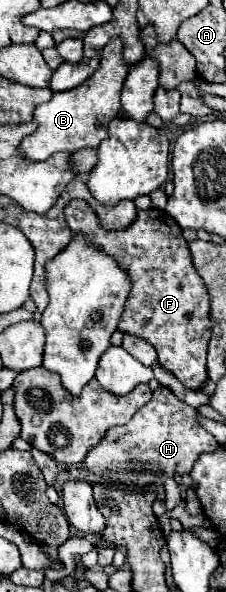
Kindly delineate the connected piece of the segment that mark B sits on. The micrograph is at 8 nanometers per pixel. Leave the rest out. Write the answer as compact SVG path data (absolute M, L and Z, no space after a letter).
M111 39L101 53L101 63L95 69L95 73L85 79L79 87L63 93L53 93L51 101L39 105L35 109L35 121L39 123L37 131L23 139L19 151L33 159L33 161L45 161L53 153L67 151L75 153L85 147L97 147L103 139L109 137L107 127L109 121L115 119L121 111L121 87L127 77L129 65L123 59L123 43L121 39Z

